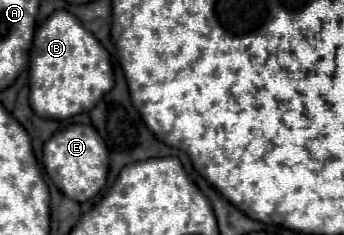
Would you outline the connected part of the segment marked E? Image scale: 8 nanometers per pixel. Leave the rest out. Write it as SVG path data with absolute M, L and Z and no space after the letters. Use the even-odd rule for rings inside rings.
M69 125L63 131L55 133L43 147L43 165L51 181L69 197L79 203L95 197L105 181L109 171L109 153L105 141L91 125Z

